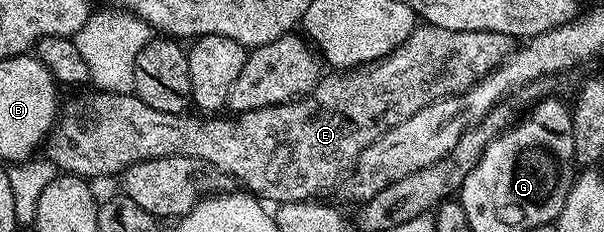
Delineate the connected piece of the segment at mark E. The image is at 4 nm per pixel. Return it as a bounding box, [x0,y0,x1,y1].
[46,23,514,205]

